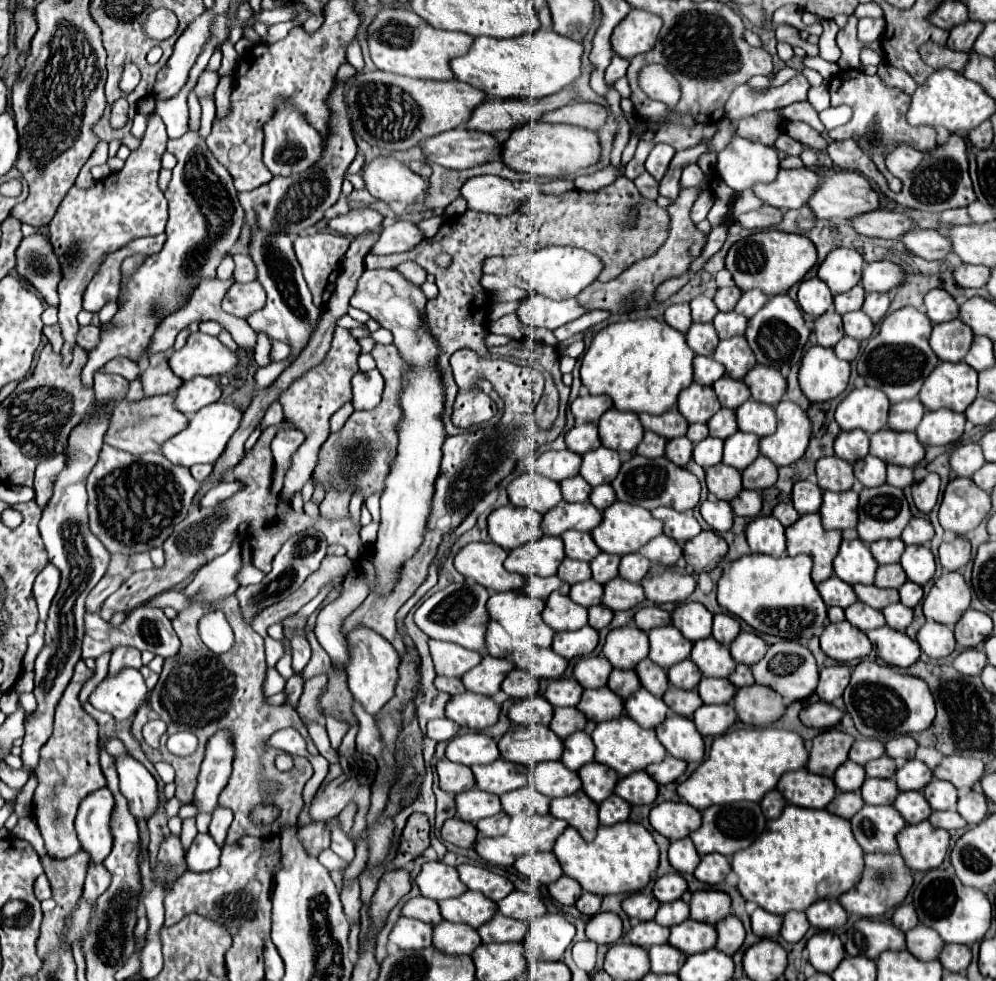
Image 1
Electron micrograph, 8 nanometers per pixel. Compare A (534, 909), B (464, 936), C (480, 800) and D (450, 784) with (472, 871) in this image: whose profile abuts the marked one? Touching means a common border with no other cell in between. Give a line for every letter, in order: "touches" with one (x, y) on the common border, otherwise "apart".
A: touches (504, 896)
B: apart
C: apart
D: apart

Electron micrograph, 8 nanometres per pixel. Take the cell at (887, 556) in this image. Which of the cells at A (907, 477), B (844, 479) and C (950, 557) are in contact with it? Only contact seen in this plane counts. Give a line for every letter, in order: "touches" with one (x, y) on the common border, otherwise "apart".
A: apart
B: apart
C: apart

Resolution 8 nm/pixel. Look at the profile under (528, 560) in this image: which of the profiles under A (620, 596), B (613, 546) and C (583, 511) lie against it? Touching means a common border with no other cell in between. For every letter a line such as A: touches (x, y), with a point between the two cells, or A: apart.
A: apart
B: apart
C: touches (552, 535)

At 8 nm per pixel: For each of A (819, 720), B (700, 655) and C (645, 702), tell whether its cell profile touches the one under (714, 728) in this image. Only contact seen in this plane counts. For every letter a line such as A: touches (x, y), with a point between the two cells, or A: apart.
A: apart
B: apart
C: apart

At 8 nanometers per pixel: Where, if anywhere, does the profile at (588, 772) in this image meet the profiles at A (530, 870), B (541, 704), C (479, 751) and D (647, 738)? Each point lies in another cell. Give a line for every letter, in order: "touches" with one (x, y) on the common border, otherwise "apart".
A: apart
B: apart
C: apart
D: touches (608, 767)

